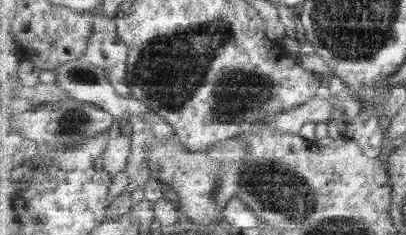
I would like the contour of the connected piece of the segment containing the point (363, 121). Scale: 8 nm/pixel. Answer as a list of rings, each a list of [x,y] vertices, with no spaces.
[[[362,106],[348,124],[345,137],[361,145],[365,156],[371,159],[381,157],[385,134],[380,117],[372,106]]]

